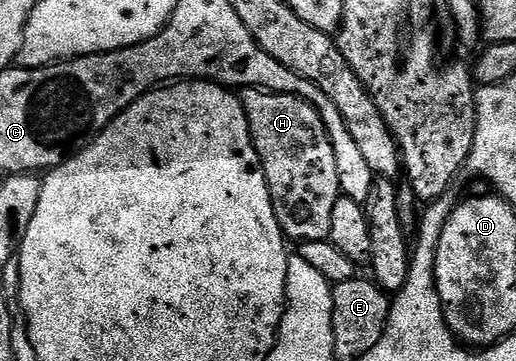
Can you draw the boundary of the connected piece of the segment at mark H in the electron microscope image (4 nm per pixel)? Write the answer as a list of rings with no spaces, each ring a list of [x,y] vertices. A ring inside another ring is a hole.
[[[246,88],[241,91],[242,107],[248,116],[248,128],[252,144],[258,153],[262,171],[268,184],[268,192],[274,201],[274,214],[283,231],[298,230],[298,238],[304,242],[327,240],[332,228],[332,208],[340,197],[340,176],[336,172],[336,152],[332,152],[332,140],[326,131],[318,110],[295,94],[273,94],[270,90]]]

